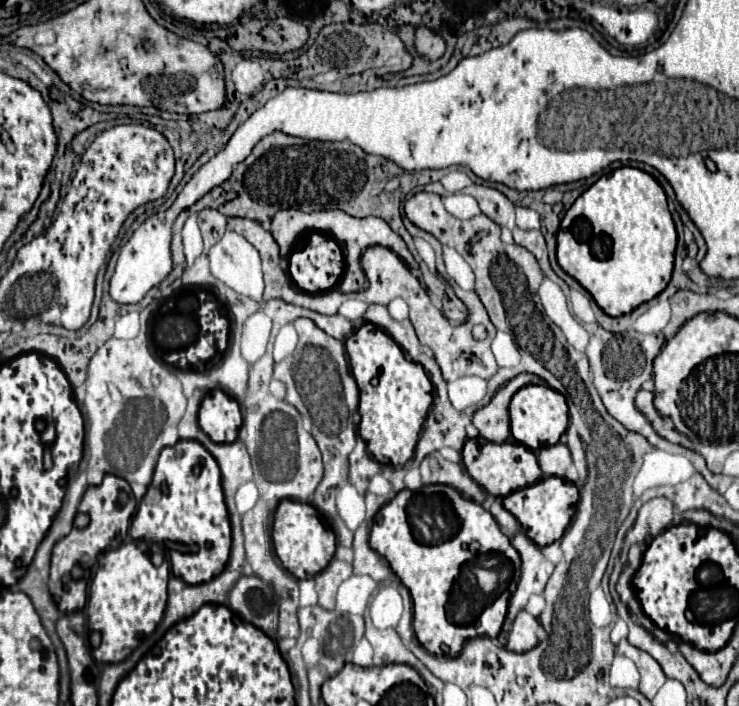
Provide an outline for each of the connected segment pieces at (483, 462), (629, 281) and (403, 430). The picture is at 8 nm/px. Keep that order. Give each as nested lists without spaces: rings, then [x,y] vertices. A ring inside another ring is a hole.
[[[469,438],[465,442],[461,454],[463,454],[463,464],[465,464],[467,472],[471,474],[471,478],[479,486],[483,486],[491,496],[507,496],[509,492],[535,484],[543,476],[535,454],[527,446],[523,446],[515,440],[507,440],[503,444],[493,444],[485,438]]]
[[[631,166],[613,170],[601,176],[587,192],[583,192],[561,220],[557,234],[557,260],[561,268],[573,276],[609,316],[629,314],[643,302],[661,294],[673,272],[673,254],[677,246],[677,230],[667,206],[667,196],[661,184],[647,172]]]
[[[367,322],[349,340],[347,354],[359,386],[359,434],[369,452],[381,464],[403,466],[411,460],[429,406],[433,404],[433,384],[421,364],[405,358],[399,344],[381,328]]]

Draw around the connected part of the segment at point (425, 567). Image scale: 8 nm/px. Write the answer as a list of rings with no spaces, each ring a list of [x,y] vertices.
[[[395,496],[377,514],[371,530],[371,548],[391,564],[397,578],[409,588],[415,608],[415,634],[419,642],[435,656],[457,656],[465,640],[477,636],[497,638],[501,632],[509,598],[521,574],[521,558],[511,540],[501,532],[499,524],[481,504],[465,496],[445,496],[445,526],[431,520],[423,510],[419,496]]]

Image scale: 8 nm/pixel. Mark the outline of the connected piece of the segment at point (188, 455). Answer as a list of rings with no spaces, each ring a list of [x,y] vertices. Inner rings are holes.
[[[179,440],[175,446],[163,448],[153,480],[147,494],[143,496],[137,514],[131,522],[131,536],[135,540],[147,540],[161,544],[169,554],[173,574],[183,578],[187,584],[201,584],[203,580],[215,578],[229,560],[231,548],[231,522],[221,488],[221,472],[209,450],[197,440]]]

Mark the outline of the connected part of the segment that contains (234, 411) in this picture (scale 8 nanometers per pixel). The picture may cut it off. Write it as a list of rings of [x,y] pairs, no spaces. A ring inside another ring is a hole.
[[[209,390],[201,402],[199,426],[213,442],[235,442],[243,424],[241,408],[227,392]]]

